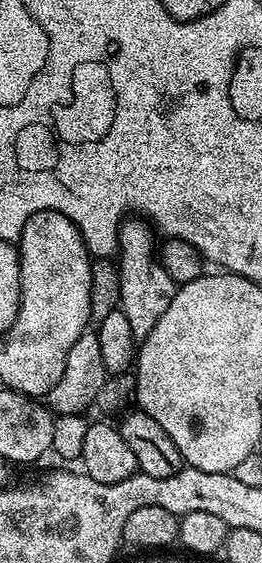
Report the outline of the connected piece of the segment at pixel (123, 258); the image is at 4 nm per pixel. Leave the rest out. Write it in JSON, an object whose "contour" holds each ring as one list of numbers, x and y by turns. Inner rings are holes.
{"contour":[[138,216,128,217,119,224,119,248,117,265,119,268,119,308,118,310,129,320,129,329,136,340,147,338,153,328,157,328,157,320,165,316,165,308,173,304,173,296,177,289,176,282,165,272,162,261,157,257,156,235,152,227]]}

